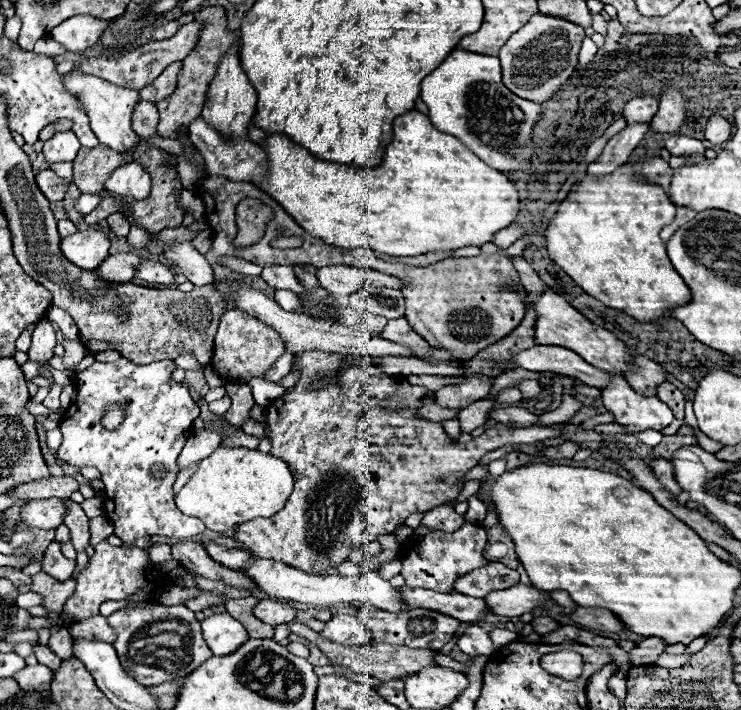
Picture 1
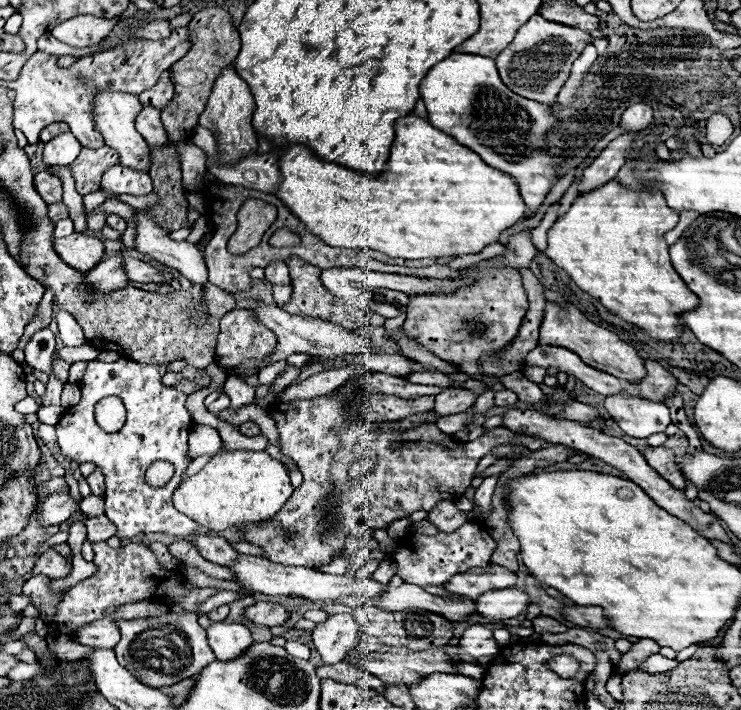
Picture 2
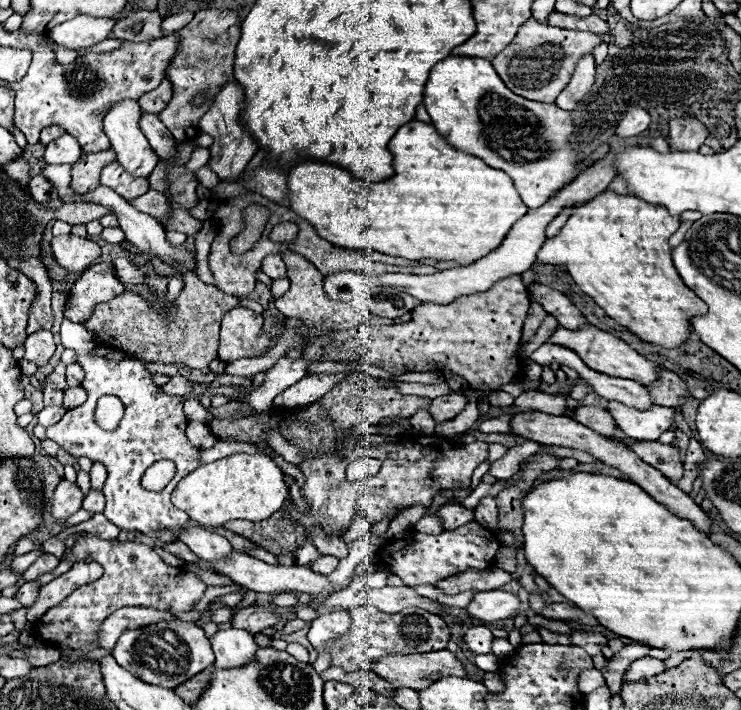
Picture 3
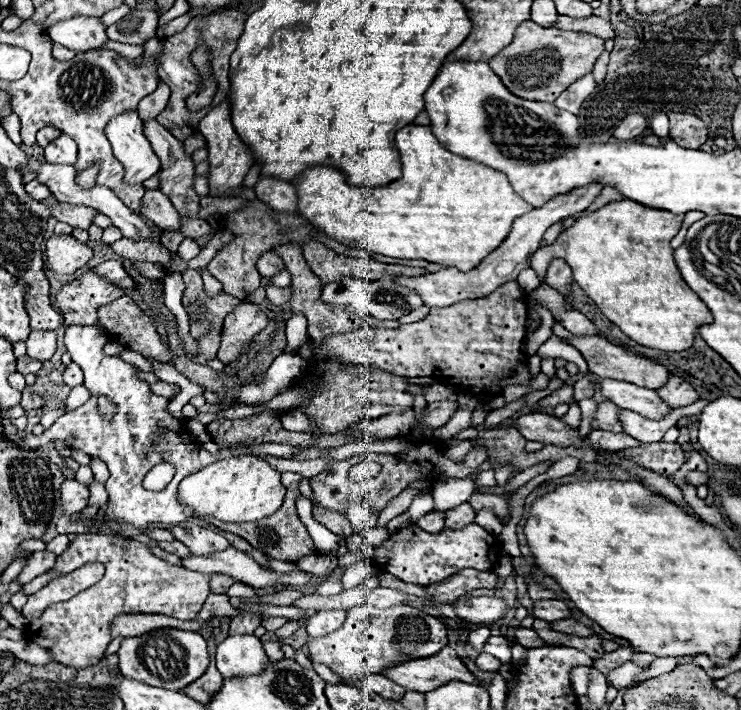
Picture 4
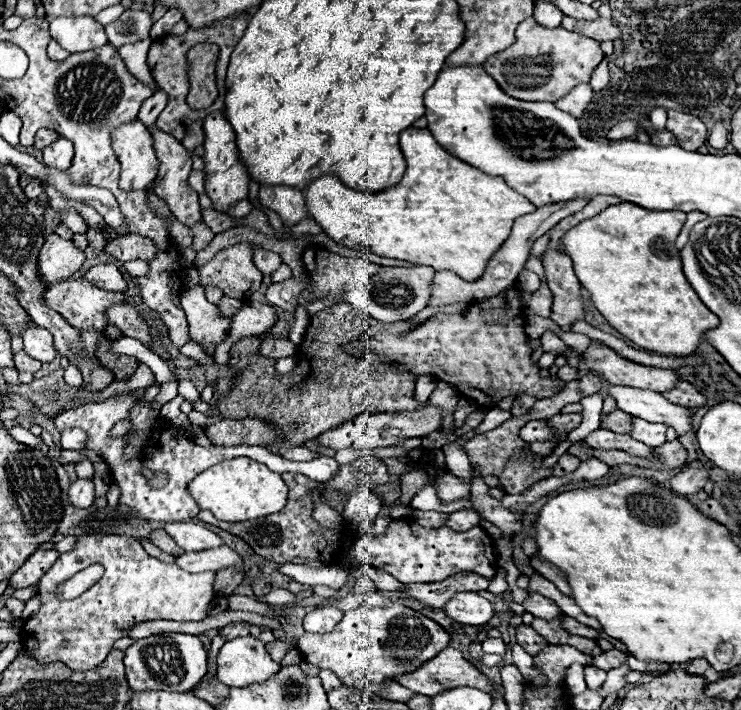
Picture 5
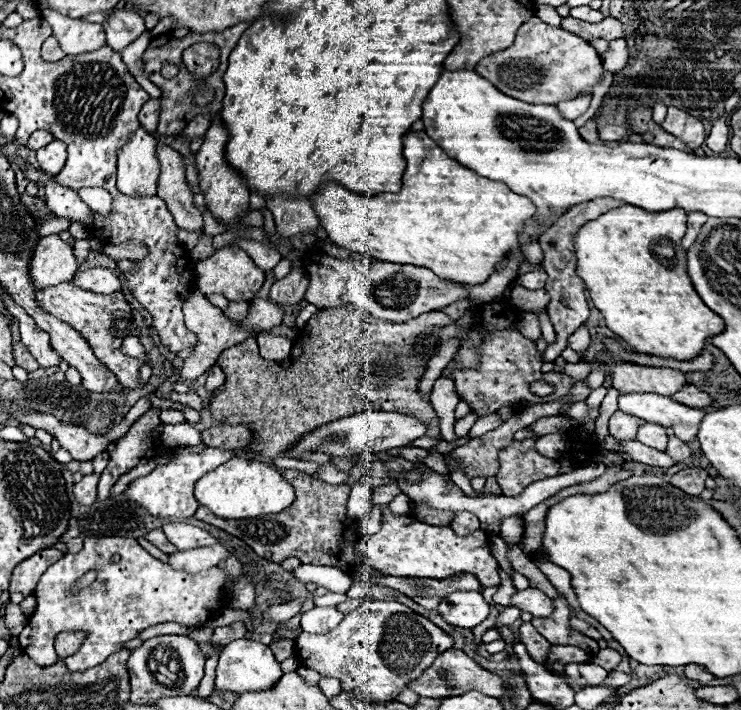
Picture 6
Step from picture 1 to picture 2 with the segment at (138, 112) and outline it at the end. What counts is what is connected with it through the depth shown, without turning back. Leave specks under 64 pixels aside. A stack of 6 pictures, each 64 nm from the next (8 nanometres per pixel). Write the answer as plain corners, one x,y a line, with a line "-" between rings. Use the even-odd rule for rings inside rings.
142,106
140,114
136,116
136,130
144,136
150,146
166,146
168,138
164,126
160,122
160,110
152,106

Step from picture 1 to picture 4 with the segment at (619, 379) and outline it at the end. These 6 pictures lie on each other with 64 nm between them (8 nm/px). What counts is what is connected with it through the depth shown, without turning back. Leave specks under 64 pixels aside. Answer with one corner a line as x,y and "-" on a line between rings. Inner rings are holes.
700,399
685,407
672,408
660,420
648,420
644,416
636,414
636,412
628,412
628,410
620,408
618,410
618,420
620,420
620,424
622,424
622,428
624,428
624,432
628,436
632,436
632,438
636,438
640,442
646,442
646,444
650,444
650,442
662,442
662,436
664,436
664,432
668,428
672,428
684,416
700,414
708,402
708,400

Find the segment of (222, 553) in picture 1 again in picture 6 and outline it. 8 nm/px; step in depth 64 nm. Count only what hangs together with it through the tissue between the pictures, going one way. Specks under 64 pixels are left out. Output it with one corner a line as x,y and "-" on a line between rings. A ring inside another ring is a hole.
170,522
162,526
164,534
168,536
168,540
178,548
178,550
188,550
188,548
202,548
202,546
212,546
218,544
218,540
192,524
184,524
184,522

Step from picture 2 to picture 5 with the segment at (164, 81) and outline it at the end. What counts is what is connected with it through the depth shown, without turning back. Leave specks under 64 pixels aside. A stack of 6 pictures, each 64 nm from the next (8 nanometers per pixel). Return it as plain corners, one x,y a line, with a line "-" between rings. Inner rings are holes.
156,90
150,98
146,98
146,100
142,102
142,108
140,108
140,112
138,112
138,120
144,122
148,128
154,126
158,114
160,114
160,112
164,110
164,106
166,106
166,100
168,100
168,94
164,94
164,90

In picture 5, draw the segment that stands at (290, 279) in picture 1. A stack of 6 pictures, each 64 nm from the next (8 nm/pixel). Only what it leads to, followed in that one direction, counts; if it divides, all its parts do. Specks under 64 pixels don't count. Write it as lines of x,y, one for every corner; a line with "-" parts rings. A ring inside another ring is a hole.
256,250
254,252
254,264
258,266
258,270
262,274
272,274
274,270
278,270
282,266
282,258
274,252
268,252
268,250

